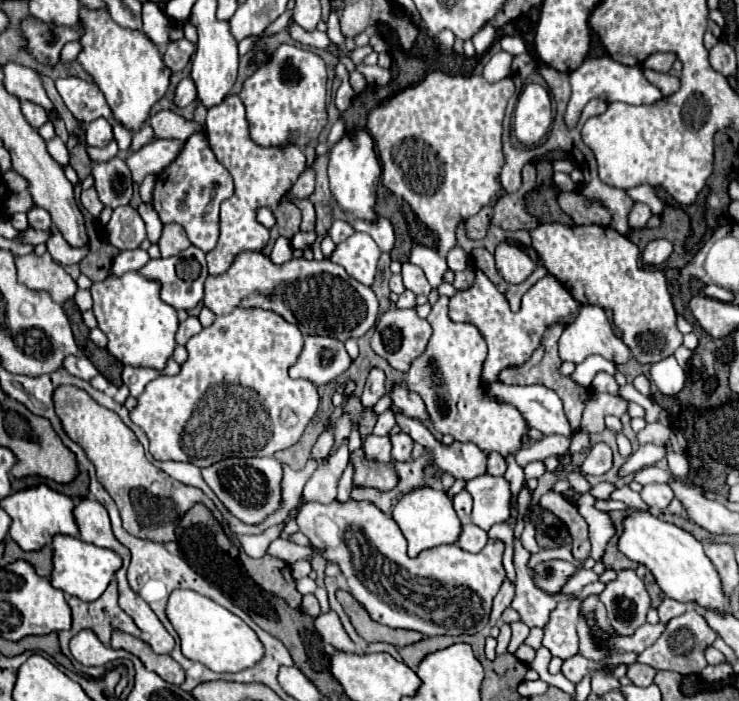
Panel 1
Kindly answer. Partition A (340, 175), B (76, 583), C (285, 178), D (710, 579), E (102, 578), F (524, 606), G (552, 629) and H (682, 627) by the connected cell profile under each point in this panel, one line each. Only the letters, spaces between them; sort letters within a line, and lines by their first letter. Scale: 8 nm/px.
A
B E
C
D
F
G
H

